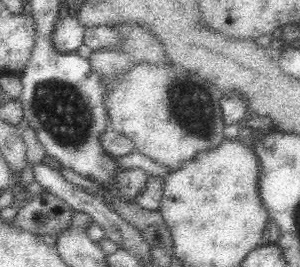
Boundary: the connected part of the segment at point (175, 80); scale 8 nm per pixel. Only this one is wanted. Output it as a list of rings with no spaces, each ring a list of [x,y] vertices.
[[[136,66],[103,90],[113,130],[129,138],[136,152],[166,167],[169,173],[226,140],[222,93],[211,82],[178,66]]]

